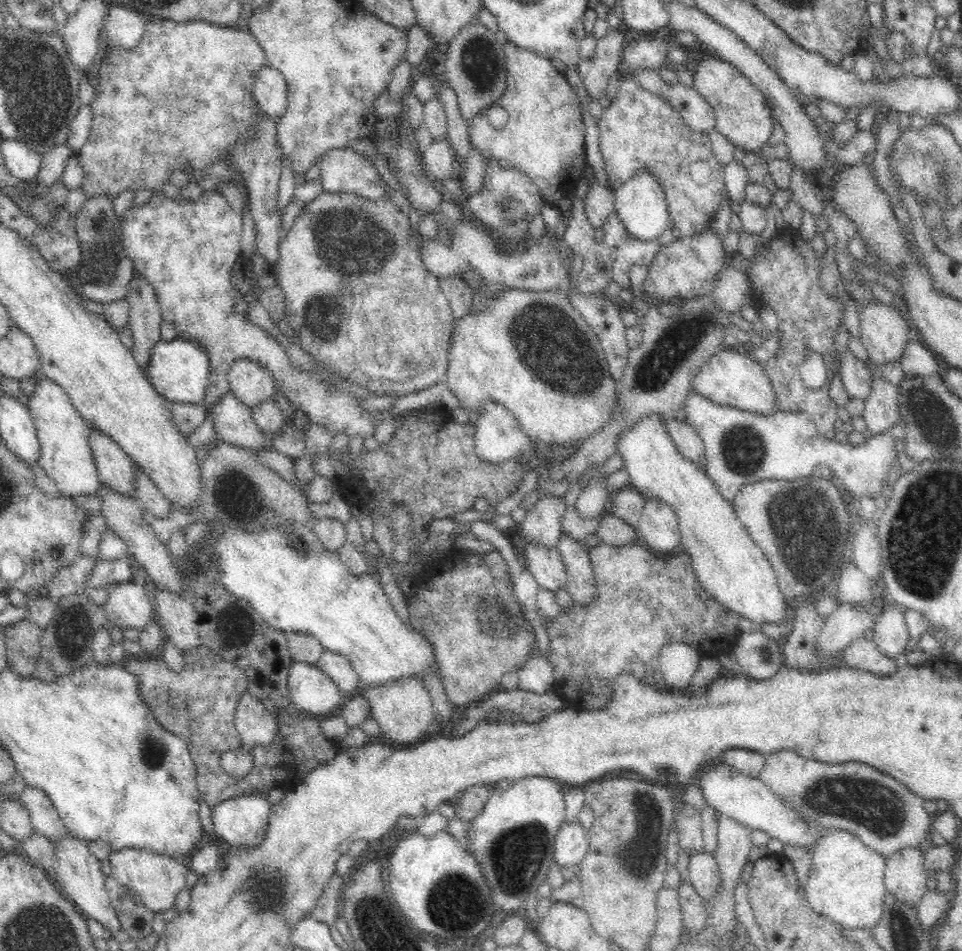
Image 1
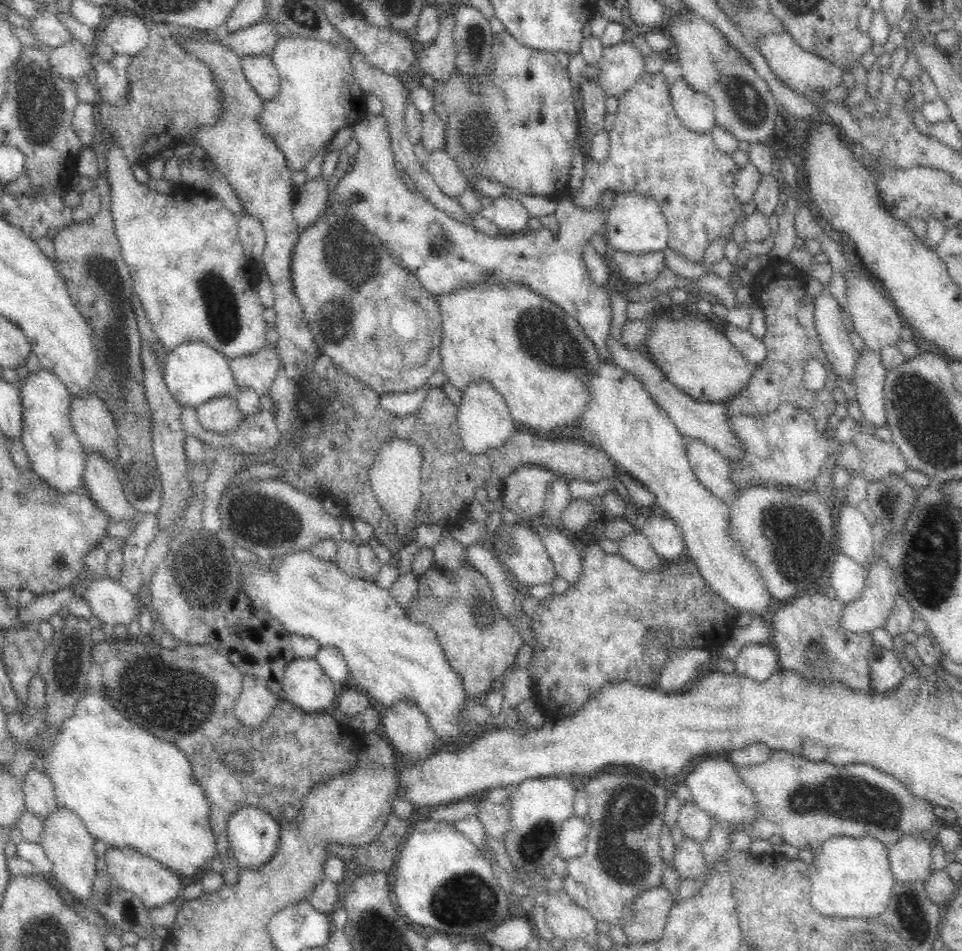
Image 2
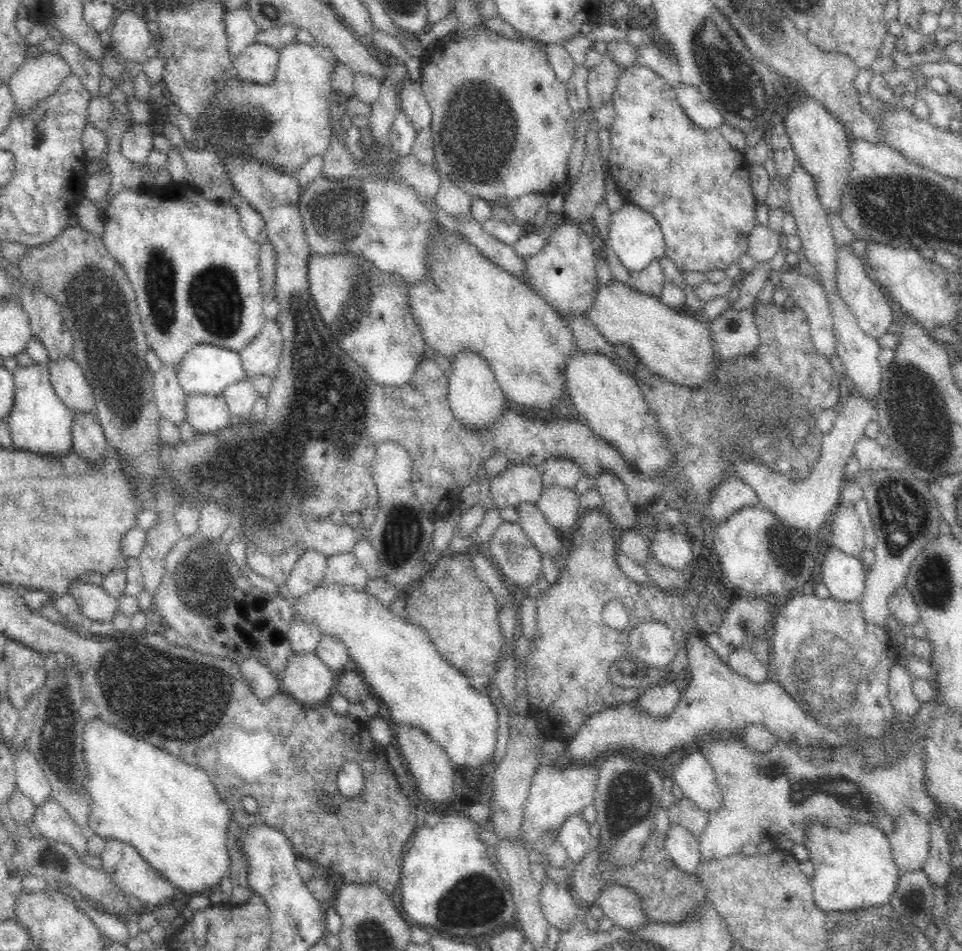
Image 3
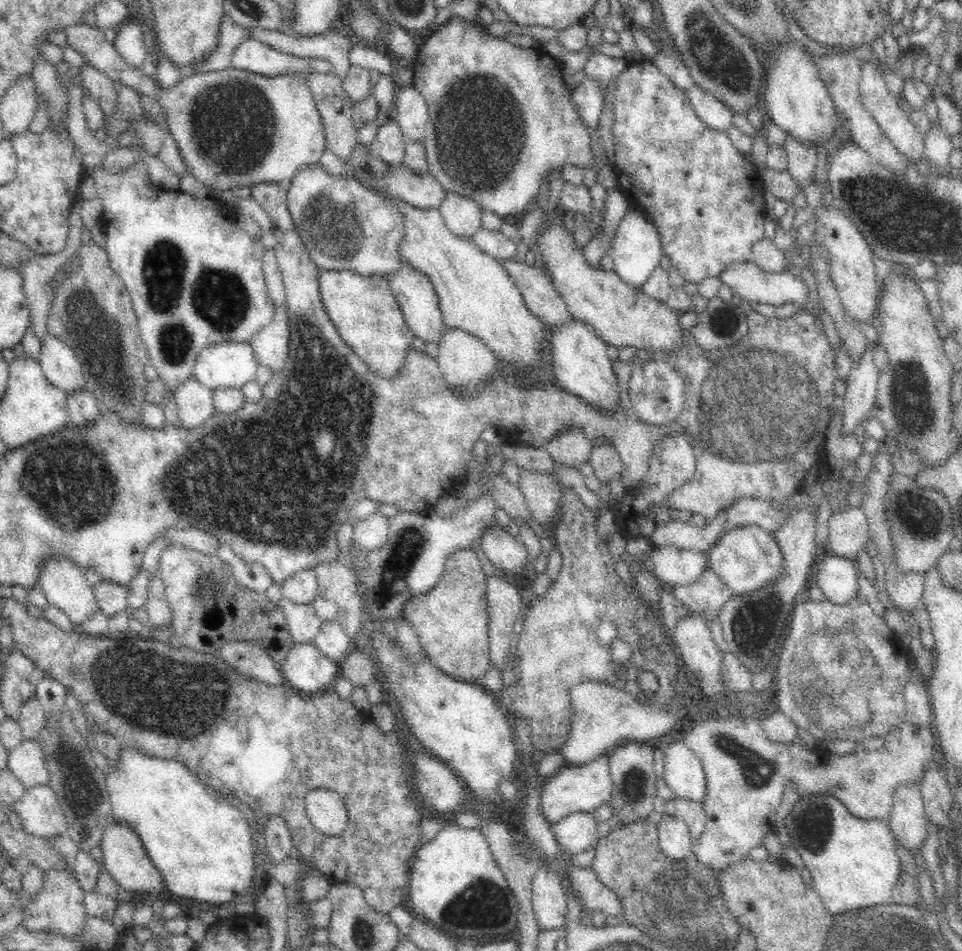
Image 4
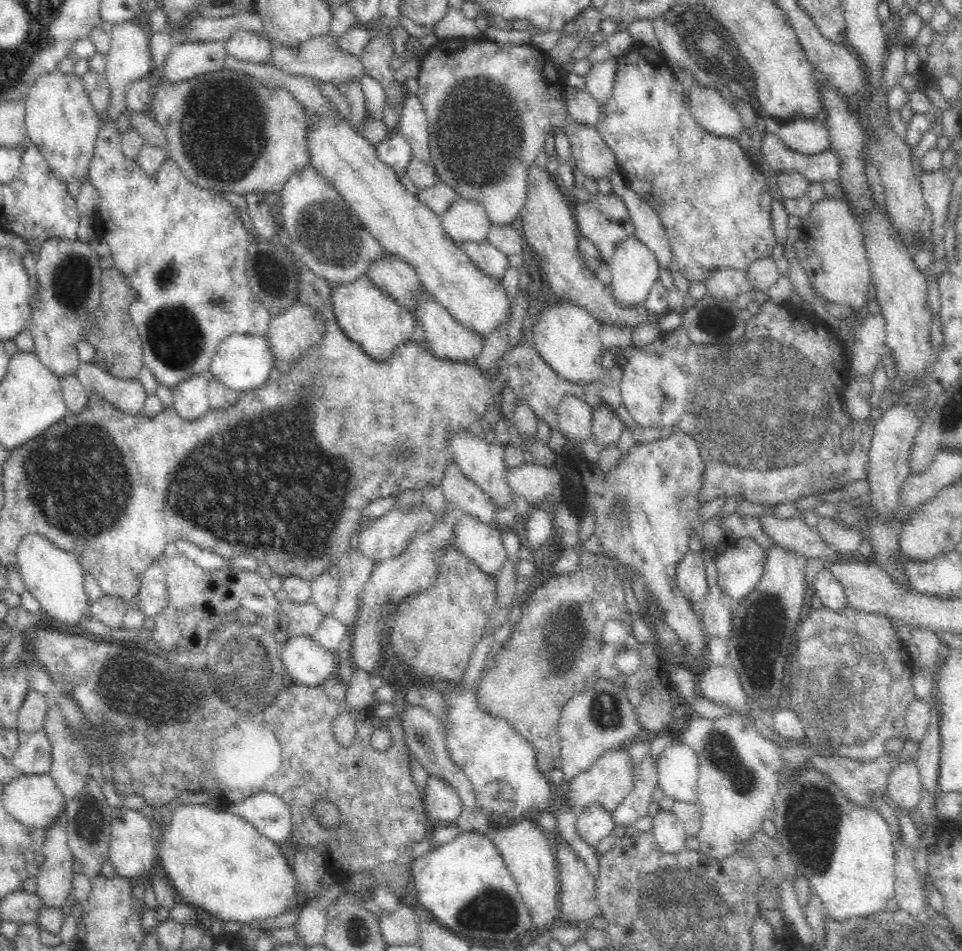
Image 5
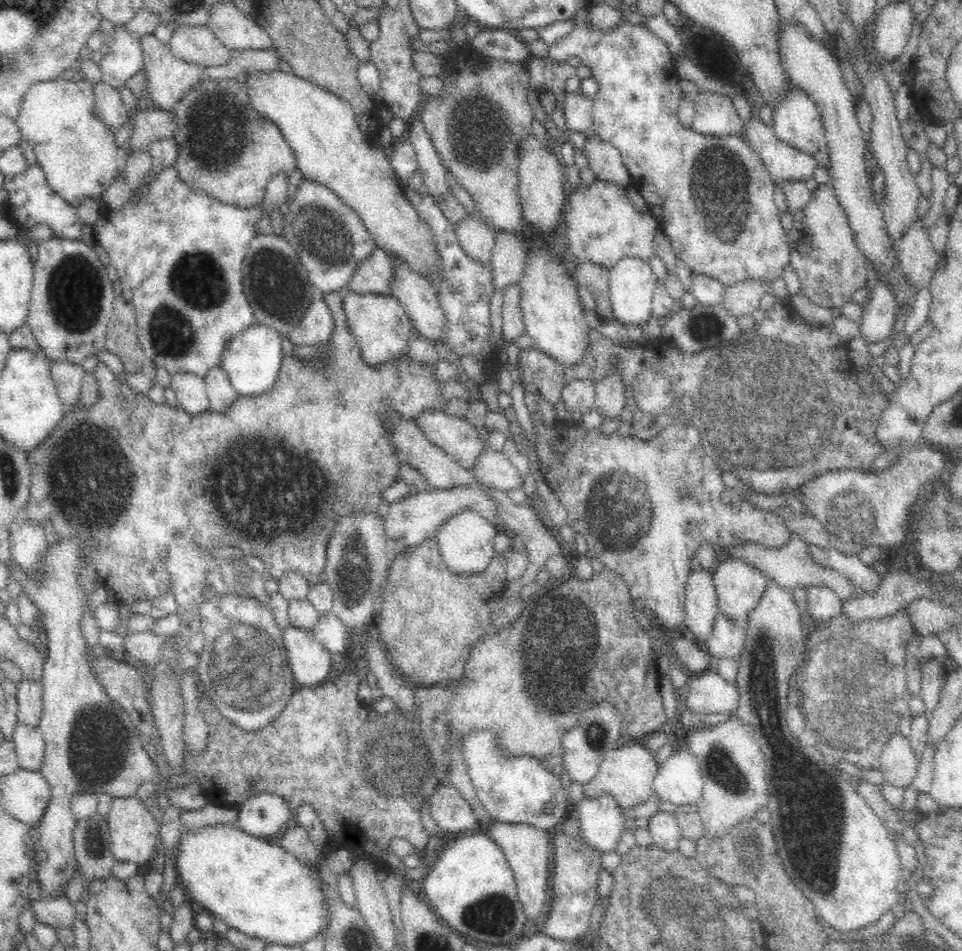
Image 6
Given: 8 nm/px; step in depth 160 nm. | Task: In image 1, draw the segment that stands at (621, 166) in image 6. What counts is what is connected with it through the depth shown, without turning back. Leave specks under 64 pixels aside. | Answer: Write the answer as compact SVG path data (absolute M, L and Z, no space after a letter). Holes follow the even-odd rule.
M509 40L502 44L502 51L506 59L506 89L495 104L500 104L508 112L507 122L502 129L492 127L486 116L490 106L484 106L470 122L466 122L470 149L478 151L486 162L496 161L502 169L518 169L526 174L546 204L568 201L573 188L585 178L588 170L584 143L586 127L573 89L562 71L552 65L552 59L520 48Z

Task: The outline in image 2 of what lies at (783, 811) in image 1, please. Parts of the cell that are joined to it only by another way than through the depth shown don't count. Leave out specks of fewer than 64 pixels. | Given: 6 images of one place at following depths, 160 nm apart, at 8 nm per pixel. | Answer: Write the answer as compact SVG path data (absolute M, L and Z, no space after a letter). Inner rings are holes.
M722 757L704 759L686 775L684 784L689 789L690 802L713 819L728 823L752 823L755 820L757 805L754 794L746 787L730 761Z

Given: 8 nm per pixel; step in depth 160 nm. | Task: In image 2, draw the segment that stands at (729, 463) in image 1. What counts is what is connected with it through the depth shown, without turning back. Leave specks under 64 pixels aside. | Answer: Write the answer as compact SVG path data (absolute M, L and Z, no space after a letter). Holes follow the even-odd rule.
M782 404L772 414L753 418L752 416L734 416L729 422L730 429L744 443L745 455L739 467L731 467L731 475L735 484L747 487L750 478L761 478L763 482L777 482L789 486L808 484L816 478L818 468L826 462L828 454L833 452L839 458L839 464L852 473L860 471L860 451L850 443L840 447L832 438L820 438L815 426L816 420L805 410L792 404Z

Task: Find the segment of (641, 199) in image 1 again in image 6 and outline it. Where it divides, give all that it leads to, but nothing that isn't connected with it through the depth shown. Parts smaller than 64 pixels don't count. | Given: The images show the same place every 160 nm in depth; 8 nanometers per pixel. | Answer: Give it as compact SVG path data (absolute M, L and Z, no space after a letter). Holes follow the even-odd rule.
M626 257L609 270L609 302L616 324L638 327L645 326L652 318L652 302L657 279L650 265L638 257Z

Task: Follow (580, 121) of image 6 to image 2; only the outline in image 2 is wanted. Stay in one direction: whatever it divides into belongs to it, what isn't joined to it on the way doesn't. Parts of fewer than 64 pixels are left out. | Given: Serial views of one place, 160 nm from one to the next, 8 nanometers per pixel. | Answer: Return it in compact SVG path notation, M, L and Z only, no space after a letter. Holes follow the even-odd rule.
M629 42L605 48L597 67L598 79L606 98L612 96L618 99L644 73L642 54Z

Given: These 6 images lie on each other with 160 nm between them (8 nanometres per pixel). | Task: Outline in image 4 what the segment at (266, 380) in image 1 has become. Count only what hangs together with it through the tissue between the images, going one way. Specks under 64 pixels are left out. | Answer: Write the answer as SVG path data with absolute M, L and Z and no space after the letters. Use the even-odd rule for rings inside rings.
M283 304L277 308L270 324L255 337L251 342L258 363L273 372L282 370L290 354L288 306Z

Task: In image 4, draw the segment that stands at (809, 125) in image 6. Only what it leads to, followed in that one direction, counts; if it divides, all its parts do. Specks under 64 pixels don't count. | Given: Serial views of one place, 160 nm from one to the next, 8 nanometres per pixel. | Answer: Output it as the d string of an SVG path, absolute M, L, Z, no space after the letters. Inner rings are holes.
M786 133L782 144L787 156L787 170L800 182L803 189L813 181L816 168L818 144L815 142L802 142Z

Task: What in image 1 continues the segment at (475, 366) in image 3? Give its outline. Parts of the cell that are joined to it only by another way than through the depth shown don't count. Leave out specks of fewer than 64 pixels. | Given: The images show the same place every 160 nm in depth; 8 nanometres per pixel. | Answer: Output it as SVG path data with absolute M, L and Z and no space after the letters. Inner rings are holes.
M487 399L482 402L482 406L475 413L476 424L470 427L475 432L474 454L478 455L478 459L482 462L498 463L512 460L516 456L529 455L535 448L534 442L523 432L517 419L502 404Z

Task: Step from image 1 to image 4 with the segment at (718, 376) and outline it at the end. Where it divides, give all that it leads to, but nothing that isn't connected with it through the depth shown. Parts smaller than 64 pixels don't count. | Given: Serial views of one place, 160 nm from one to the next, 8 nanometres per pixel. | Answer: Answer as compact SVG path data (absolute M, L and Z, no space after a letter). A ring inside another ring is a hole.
M558 205L550 210L542 209L542 213L534 244L542 256L543 270L557 296L564 300L569 315L590 324L605 344L617 349L631 346L652 352L654 356L674 353L682 345L679 313L651 300L642 290L627 286L614 271L606 272L588 264Z

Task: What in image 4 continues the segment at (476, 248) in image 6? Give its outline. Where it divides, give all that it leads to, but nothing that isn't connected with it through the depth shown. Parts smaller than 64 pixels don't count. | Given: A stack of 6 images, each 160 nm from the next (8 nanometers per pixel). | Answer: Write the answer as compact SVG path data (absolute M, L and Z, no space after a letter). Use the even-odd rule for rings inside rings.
M446 193L438 209L444 224L454 236L472 239L476 232L483 227L481 215L483 210L470 197Z

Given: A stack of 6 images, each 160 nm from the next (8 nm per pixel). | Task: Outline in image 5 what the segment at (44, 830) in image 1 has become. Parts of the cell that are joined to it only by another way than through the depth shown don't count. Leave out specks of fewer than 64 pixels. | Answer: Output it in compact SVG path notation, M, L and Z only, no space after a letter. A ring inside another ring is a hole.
M42 728L34 732L18 731L19 747L13 767L17 774L42 775L51 770L51 744Z

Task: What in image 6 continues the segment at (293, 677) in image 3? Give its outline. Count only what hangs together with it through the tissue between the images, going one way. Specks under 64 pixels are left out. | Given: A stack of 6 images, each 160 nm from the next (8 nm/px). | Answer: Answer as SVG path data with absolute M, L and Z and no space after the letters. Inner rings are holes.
M289 625L283 630L283 645L297 687L315 687L332 677L333 662L330 653L315 639L312 631Z

